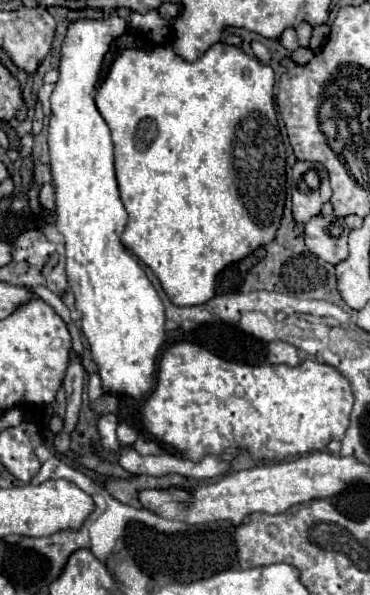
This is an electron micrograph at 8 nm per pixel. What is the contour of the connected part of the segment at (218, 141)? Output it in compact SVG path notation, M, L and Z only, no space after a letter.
M222 42L214 44L196 62L182 60L180 56L174 54L170 46L158 46L152 52L124 50L112 64L104 84L100 84L96 94L96 106L112 132L116 180L118 180L122 204L130 218L122 234L122 244L128 250L132 250L156 274L156 278L160 280L172 304L176 306L206 304L216 294L216 276L220 274L220 270L224 270L232 262L246 258L256 248L272 242L282 220L282 210L286 202L286 148L284 148L284 140L282 140L278 120L276 120L276 110L274 110L274 70L250 58L240 48L228 46Z

